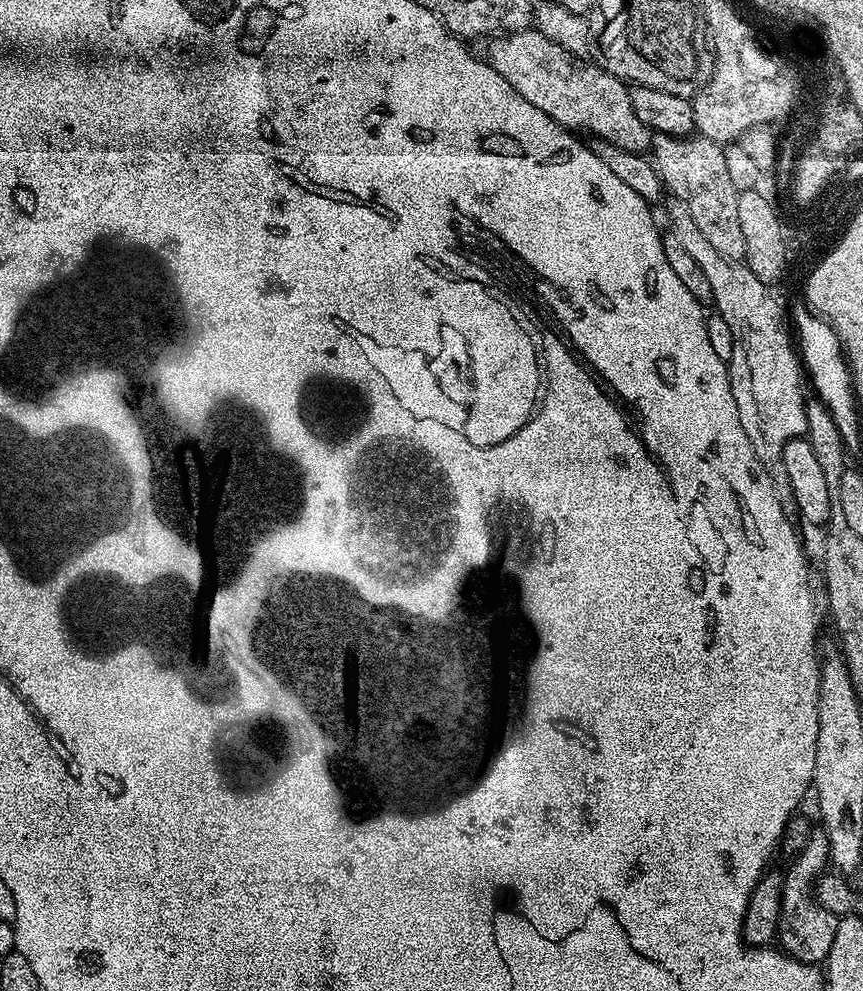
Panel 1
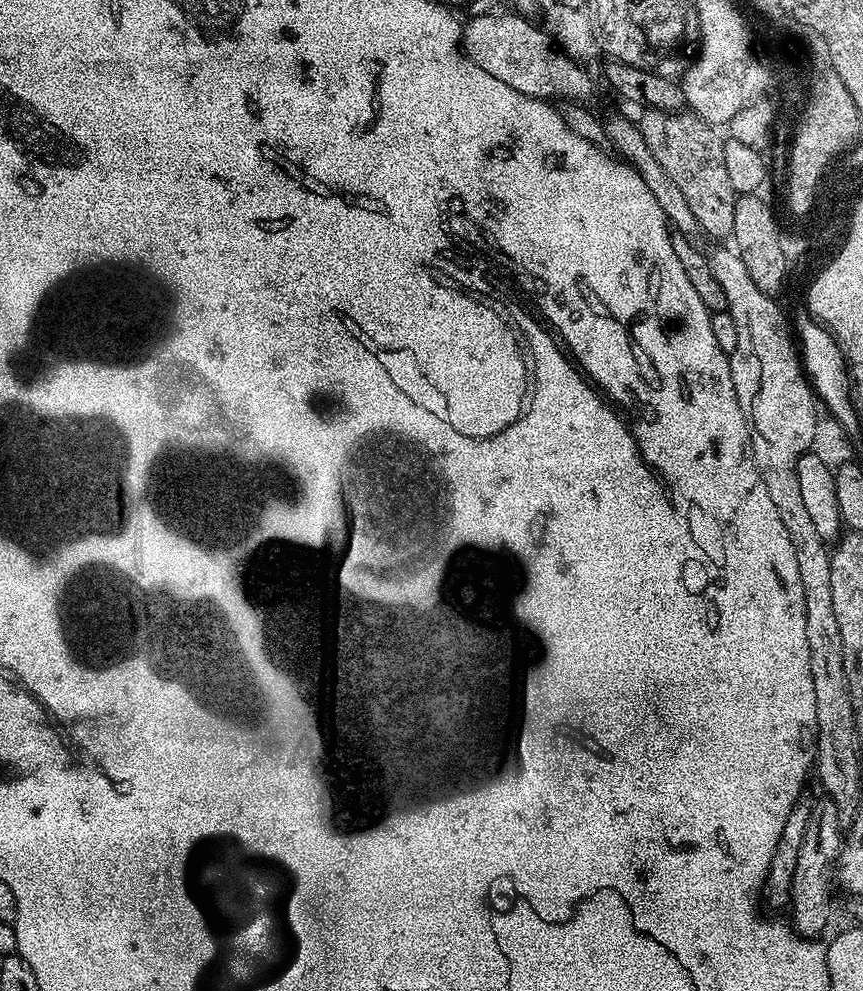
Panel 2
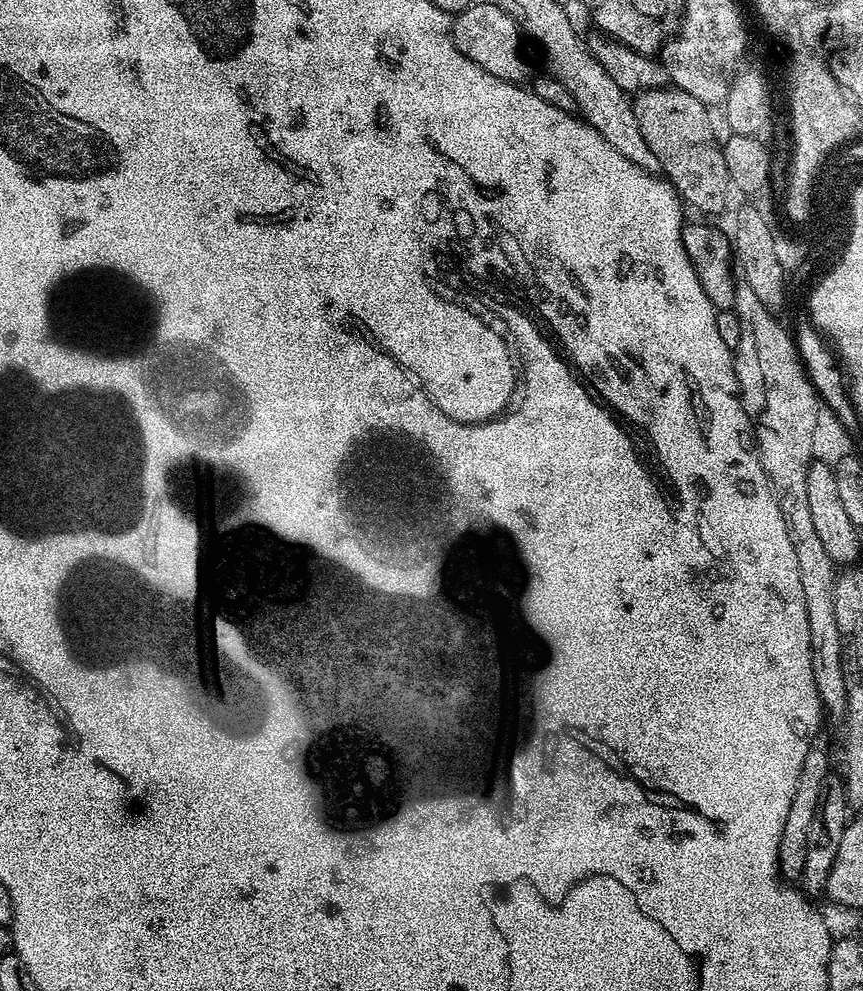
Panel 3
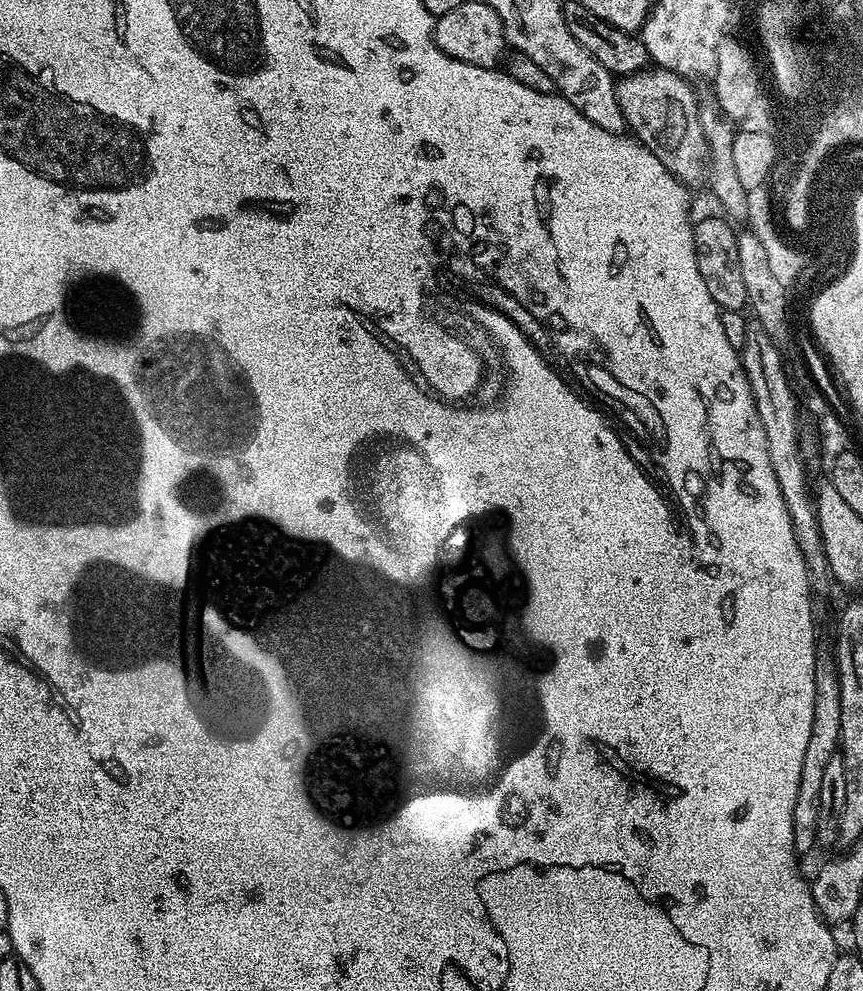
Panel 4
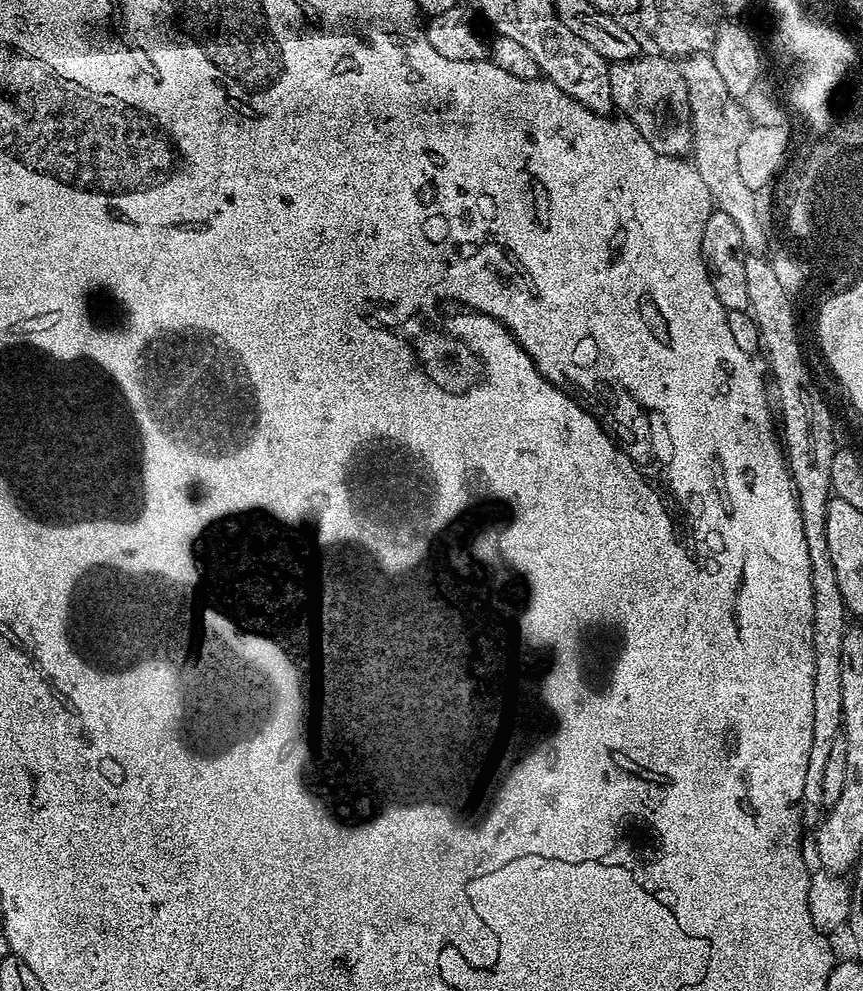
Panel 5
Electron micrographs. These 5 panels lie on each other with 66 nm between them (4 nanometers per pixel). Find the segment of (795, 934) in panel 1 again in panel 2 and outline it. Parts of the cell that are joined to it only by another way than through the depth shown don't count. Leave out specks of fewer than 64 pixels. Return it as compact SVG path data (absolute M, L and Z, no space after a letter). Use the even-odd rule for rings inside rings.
M827 798L821 799L821 801L820 805L817 803L815 807L813 807L812 813L810 814L810 822L806 822L806 835L802 837L802 846L798 849L798 863L794 865L794 882L790 886L790 913L792 912L792 921L790 921L790 924L795 931L799 932L800 935L805 938L819 937L819 932L827 926L828 919L832 916L832 884L834 888L834 877L838 872L838 861L842 847L842 828L840 832L840 816L842 816L841 809L837 808L836 805Z

